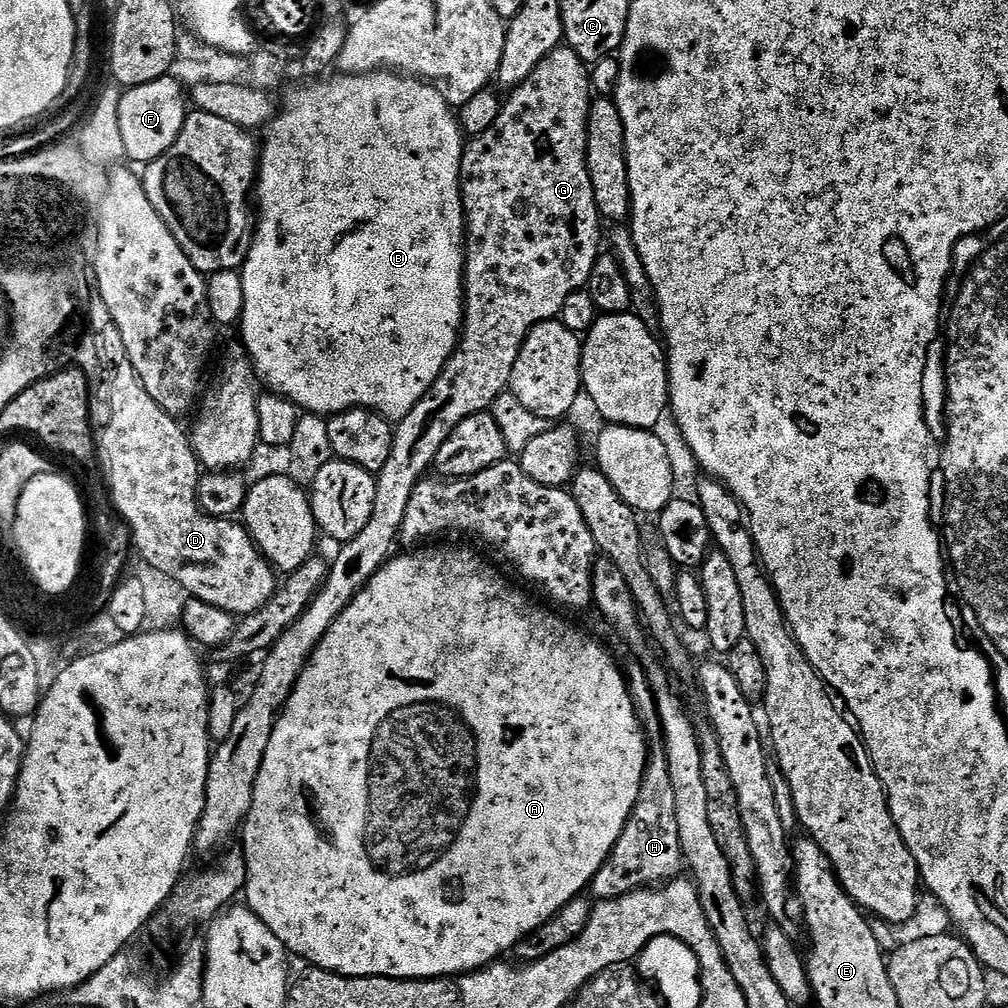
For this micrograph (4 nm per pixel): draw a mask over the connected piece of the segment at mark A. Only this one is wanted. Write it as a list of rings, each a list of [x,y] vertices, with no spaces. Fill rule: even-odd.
[[[424,546],[424,547],[421,547],[421,548],[420,548],[420,549],[419,549],[419,550],[408,550],[408,551],[405,551],[405,552],[408,552],[408,553],[406,553],[406,554],[405,554],[405,556],[399,556],[399,554],[396,554],[396,555],[393,555],[393,556],[392,556],[392,557],[391,557],[391,559],[389,559],[389,561],[388,561],[388,563],[387,563],[387,564],[385,564],[385,565],[384,565],[384,567],[382,567],[382,568],[380,568],[380,569],[379,569],[379,570],[378,570],[378,571],[377,571],[377,572],[375,572],[375,574],[374,574],[374,575],[372,575],[372,577],[371,577],[371,578],[370,578],[370,582],[369,582],[369,583],[368,583],[368,585],[367,585],[367,586],[366,586],[366,587],[365,587],[365,588],[364,588],[364,589],[362,589],[362,591],[360,591],[360,593],[358,593],[358,594],[357,594],[357,595],[356,595],[356,596],[355,596],[355,597],[354,597],[354,598],[353,598],[353,600],[352,600],[352,601],[350,601],[350,603],[349,603],[349,604],[348,604],[348,608],[347,608],[347,610],[345,610],[345,611],[344,611],[344,613],[342,613],[342,615],[341,615],[341,616],[340,616],[340,617],[339,617],[339,618],[337,618],[337,620],[335,620],[335,621],[334,621],[334,623],[333,623],[333,624],[332,624],[332,625],[331,625],[331,626],[329,626],[329,627],[328,627],[328,633],[326,633],[326,635],[324,635],[324,637],[322,637],[322,639],[320,639],[320,644],[319,644],[319,646],[317,646],[317,648],[316,648],[316,651],[315,651],[315,652],[313,652],[313,654],[312,654],[312,659],[311,659],[311,660],[309,660],[309,661],[308,661],[308,663],[307,663],[307,665],[306,665],[306,667],[305,667],[305,669],[304,669],[304,672],[303,672],[303,674],[302,674],[302,675],[301,675],[301,676],[300,676],[300,681],[298,681],[298,683],[296,683],[296,685],[294,685],[294,687],[293,687],[293,688],[292,688],[292,693],[290,693],[290,694],[289,694],[289,695],[288,695],[288,703],[287,703],[287,704],[285,704],[285,705],[284,705],[284,707],[283,707],[283,709],[282,709],[282,711],[281,711],[281,712],[280,712],[280,713],[279,713],[279,716],[278,716],[278,719],[277,719],[277,722],[276,722],[276,724],[275,724],[275,726],[274,726],[274,727],[273,727],[273,728],[272,728],[272,732],[271,732],[271,736],[270,736],[270,742],[268,742],[268,743],[267,743],[267,748],[266,748],[266,753],[264,753],[264,755],[263,755],[263,760],[262,760],[262,764],[260,764],[260,766],[259,766],[259,770],[258,770],[258,774],[257,774],[257,775],[256,775],[256,776],[255,776],[255,784],[254,784],[254,786],[253,786],[253,787],[252,787],[252,804],[251,804],[251,806],[250,806],[250,807],[249,807],[249,808],[248,808],[248,815],[247,815],[247,816],[245,816],[245,817],[244,817],[244,819],[243,819],[243,821],[242,821],[242,828],[243,828],[243,827],[244,827],[244,845],[242,845],[242,851],[243,851],[243,854],[244,854],[244,861],[245,861],[245,862],[246,862],[246,866],[247,866],[247,867],[248,867],[248,881],[247,881],[247,882],[245,882],[245,884],[244,884],[244,891],[243,891],[243,895],[244,895],[244,896],[245,896],[245,897],[247,897],[247,896],[248,896],[248,900],[246,900],[246,904],[247,904],[247,907],[249,907],[249,908],[251,908],[251,909],[252,909],[252,913],[253,913],[253,914],[254,914],[254,915],[256,915],[256,917],[257,917],[257,918],[259,918],[259,919],[260,919],[260,921],[262,921],[262,922],[263,922],[263,924],[264,924],[264,925],[266,925],[266,927],[267,927],[267,928],[268,928],[268,929],[269,929],[269,930],[271,930],[271,931],[272,931],[272,932],[273,932],[273,934],[274,934],[274,935],[275,935],[275,936],[277,936],[277,938],[279,938],[279,939],[280,939],[280,941],[281,941],[281,942],[282,942],[282,943],[284,943],[284,947],[285,947],[285,949],[287,949],[287,951],[288,951],[288,952],[289,952],[289,953],[292,953],[292,952],[297,952],[297,954],[298,954],[298,955],[300,955],[300,956],[301,956],[301,958],[302,958],[302,959],[304,959],[304,960],[308,960],[308,961],[304,961],[304,962],[307,962],[307,963],[308,963],[308,964],[309,964],[309,965],[312,965],[312,966],[315,966],[315,967],[317,967],[317,968],[325,968],[325,969],[326,969],[326,970],[327,970],[327,971],[332,971],[332,972],[337,972],[337,973],[338,973],[338,975],[342,975],[342,976],[389,976],[389,977],[390,977],[390,978],[394,978],[394,979],[414,979],[414,980],[430,980],[430,979],[438,979],[438,978],[440,978],[440,977],[447,977],[447,978],[456,978],[456,977],[459,977],[459,976],[460,976],[460,975],[461,975],[461,974],[467,974],[467,973],[469,973],[469,972],[475,972],[475,971],[476,971],[476,969],[477,969],[477,968],[486,968],[486,967],[488,967],[488,965],[489,965],[489,964],[491,964],[491,963],[493,963],[493,962],[496,962],[496,961],[499,961],[499,960],[500,960],[500,959],[501,959],[501,957],[503,957],[503,956],[500,956],[500,955],[502,955],[502,954],[503,954],[503,952],[508,952],[508,953],[511,953],[511,952],[512,952],[512,951],[513,951],[513,949],[515,949],[515,946],[516,946],[516,944],[517,944],[517,942],[518,942],[518,941],[520,941],[520,940],[524,940],[524,939],[526,939],[526,937],[528,937],[528,936],[529,936],[529,935],[530,935],[530,934],[531,934],[531,933],[532,933],[532,932],[533,932],[533,931],[534,931],[534,930],[538,930],[538,929],[539,929],[539,928],[541,928],[541,926],[543,926],[543,924],[544,924],[544,922],[545,922],[545,920],[548,920],[548,919],[550,919],[550,917],[552,917],[552,916],[556,916],[556,915],[557,915],[557,914],[558,914],[558,910],[562,910],[562,906],[566,906],[566,905],[567,905],[567,904],[569,904],[569,903],[570,903],[570,902],[571,902],[571,901],[572,901],[572,900],[575,900],[575,899],[577,899],[577,897],[579,897],[579,896],[580,896],[580,895],[581,895],[581,893],[583,893],[583,892],[580,892],[580,891],[582,891],[582,890],[583,890],[583,888],[584,888],[584,891],[585,891],[585,889],[587,889],[587,888],[588,888],[588,887],[589,887],[589,885],[591,885],[591,883],[592,883],[592,880],[593,880],[593,879],[594,879],[594,878],[595,878],[595,877],[596,877],[596,875],[597,875],[597,874],[598,874],[598,870],[599,870],[599,869],[600,869],[600,867],[601,867],[601,866],[603,866],[603,864],[604,864],[604,863],[605,863],[605,862],[606,862],[606,858],[607,858],[607,857],[608,857],[608,856],[609,856],[609,855],[610,855],[610,853],[611,853],[611,852],[612,852],[612,848],[613,848],[613,846],[614,846],[614,845],[616,845],[616,843],[617,843],[617,842],[618,842],[618,838],[619,838],[619,837],[620,837],[620,835],[621,835],[621,834],[622,834],[622,830],[623,830],[623,829],[624,829],[624,827],[625,827],[625,826],[626,826],[626,822],[627,822],[627,821],[628,821],[628,819],[630,819],[630,818],[631,818],[631,816],[632,816],[632,811],[633,811],[633,810],[634,810],[634,808],[635,808],[635,806],[636,806],[636,800],[637,800],[637,799],[638,799],[638,798],[639,798],[639,792],[640,792],[640,787],[641,787],[641,786],[642,786],[642,784],[643,784],[643,778],[644,778],[644,770],[645,770],[645,768],[646,768],[646,766],[647,766],[647,764],[648,764],[648,758],[649,758],[649,751],[650,751],[650,746],[649,746],[649,744],[648,744],[648,745],[647,745],[647,744],[646,744],[646,743],[645,743],[645,742],[644,742],[644,732],[643,732],[643,730],[642,730],[642,729],[640,729],[640,720],[639,720],[639,718],[638,718],[638,717],[636,717],[636,715],[638,715],[638,709],[637,709],[637,707],[636,707],[636,705],[635,705],[635,704],[634,704],[634,703],[633,703],[633,700],[632,700],[632,696],[631,696],[631,694],[630,694],[630,693],[629,693],[629,685],[628,685],[628,684],[627,684],[627,683],[626,683],[626,676],[623,676],[623,674],[622,674],[622,673],[620,673],[620,668],[619,668],[619,666],[618,666],[618,665],[616,665],[616,664],[615,664],[615,662],[614,662],[614,661],[612,661],[612,656],[611,656],[611,654],[610,654],[610,653],[608,653],[608,652],[607,652],[607,650],[606,650],[606,649],[604,649],[604,648],[603,648],[603,646],[602,646],[602,645],[600,645],[600,644],[599,644],[599,642],[598,642],[598,641],[596,641],[596,640],[591,640],[591,638],[590,638],[590,637],[588,637],[588,636],[587,636],[587,634],[586,634],[586,633],[584,633],[584,632],[583,632],[583,630],[582,630],[582,629],[580,629],[580,628],[575,628],[575,626],[574,626],[574,625],[572,625],[572,624],[571,624],[571,622],[570,622],[570,621],[568,621],[568,620],[563,620],[563,618],[562,618],[562,617],[560,617],[560,616],[559,616],[559,614],[558,614],[558,613],[556,613],[556,612],[551,612],[551,610],[550,610],[550,609],[548,609],[548,608],[543,608],[543,606],[542,606],[542,605],[540,605],[540,604],[535,604],[535,602],[534,602],[534,601],[532,601],[532,600],[531,600],[531,598],[530,598],[530,597],[528,597],[528,596],[527,596],[527,594],[526,594],[526,593],[524,593],[524,592],[519,592],[519,590],[518,590],[518,589],[516,589],[516,588],[511,588],[511,586],[510,586],[510,585],[508,585],[508,580],[507,580],[507,578],[506,578],[506,577],[504,577],[504,576],[503,576],[503,574],[502,574],[502,573],[500,573],[500,572],[499,572],[499,570],[498,570],[498,569],[496,569],[496,568],[491,568],[491,566],[490,566],[490,565],[488,565],[488,564],[487,564],[487,562],[486,562],[486,561],[484,561],[484,560],[483,560],[483,558],[482,558],[482,557],[480,557],[480,556],[479,556],[479,554],[478,554],[478,553],[476,553],[476,552],[471,552],[471,550],[470,550],[470,549],[468,549],[468,548],[428,548],[428,547],[432,547],[432,546]],[[304,792],[305,792],[305,793],[306,793],[306,794],[307,794],[307,795],[309,795],[309,796],[312,796],[312,797],[313,797],[313,798],[315,798],[315,799],[317,799],[317,800],[318,800],[318,804],[320,804],[320,810],[322,810],[322,816],[324,816],[324,820],[326,820],[326,822],[328,822],[328,826],[330,826],[330,828],[334,828],[334,832],[336,832],[336,838],[338,838],[338,844],[340,844],[340,858],[341,858],[341,861],[342,861],[342,863],[344,863],[344,866],[340,866],[340,867],[338,867],[338,866],[336,866],[336,867],[334,867],[334,868],[333,868],[333,869],[331,869],[331,866],[332,866],[332,864],[334,864],[334,858],[333,858],[333,857],[332,857],[332,856],[331,856],[331,855],[330,855],[330,854],[329,854],[329,851],[328,851],[328,845],[326,845],[326,842],[327,842],[327,839],[326,839],[326,838],[324,838],[324,837],[323,837],[323,834],[321,834],[321,833],[320,833],[320,832],[319,832],[319,830],[318,830],[318,828],[317,828],[317,822],[316,822],[316,821],[314,821],[314,820],[312,820],[312,819],[311,819],[311,817],[310,817],[310,816],[307,816],[307,815],[306,815],[306,814],[301,814],[301,813],[300,813],[300,812],[299,812],[299,810],[298,810],[298,809],[297,809],[297,808],[295,808],[295,807],[294,807],[294,806],[293,806],[293,805],[292,805],[292,800],[294,800],[294,799],[298,799],[298,798],[300,798],[300,797],[301,797],[301,796],[302,796],[302,795],[304,795]]]

